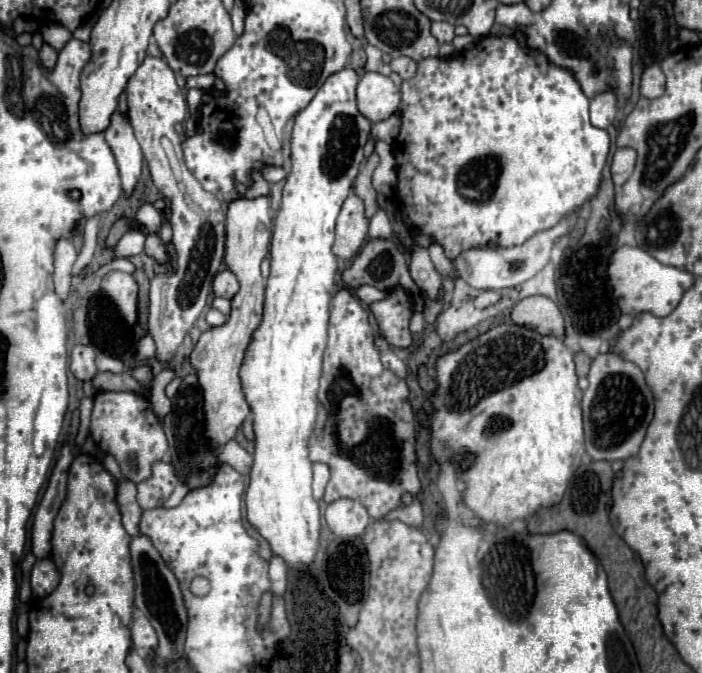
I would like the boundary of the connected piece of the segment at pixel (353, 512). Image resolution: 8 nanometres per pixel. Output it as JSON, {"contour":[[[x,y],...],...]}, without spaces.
{"contour":[[[340,498],[328,504],[324,518],[328,528],[340,538],[360,536],[370,522],[370,516],[364,506],[360,506],[360,502],[352,502],[350,498]]]}

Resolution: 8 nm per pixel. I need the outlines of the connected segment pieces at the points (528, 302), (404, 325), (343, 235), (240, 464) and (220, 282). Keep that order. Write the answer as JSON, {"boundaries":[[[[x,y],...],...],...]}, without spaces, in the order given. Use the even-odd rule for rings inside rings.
{"boundaries":[[[[528,296],[520,300],[510,314],[512,322],[526,326],[544,336],[564,338],[564,318],[558,306],[546,296]]],[[[396,286],[384,300],[370,304],[372,314],[376,316],[380,334],[390,346],[406,348],[412,342],[408,322],[412,316],[412,298],[400,286]]],[[[350,194],[342,204],[342,210],[336,220],[336,242],[334,254],[338,258],[354,258],[360,250],[368,232],[368,220],[364,216],[364,204],[356,194]]],[[[230,440],[228,444],[224,444],[216,458],[220,458],[222,464],[230,464],[240,474],[248,474],[252,468],[252,456],[236,440]]],[[[222,270],[214,276],[214,282],[212,282],[212,290],[216,296],[222,296],[222,298],[232,298],[236,292],[238,292],[240,284],[236,280],[236,276],[230,272],[230,270]]]]}

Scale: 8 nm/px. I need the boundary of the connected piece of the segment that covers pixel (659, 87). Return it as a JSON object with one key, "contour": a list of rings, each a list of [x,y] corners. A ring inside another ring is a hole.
{"contour":[[[650,64],[640,80],[640,94],[646,98],[658,98],[660,94],[664,94],[664,74],[660,70],[658,64]]]}

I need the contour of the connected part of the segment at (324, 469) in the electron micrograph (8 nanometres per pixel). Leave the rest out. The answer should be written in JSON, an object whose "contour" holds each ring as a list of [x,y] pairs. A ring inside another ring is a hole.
{"contour":[[[314,464],[314,498],[316,500],[322,498],[328,480],[330,480],[330,468],[326,464]]]}

